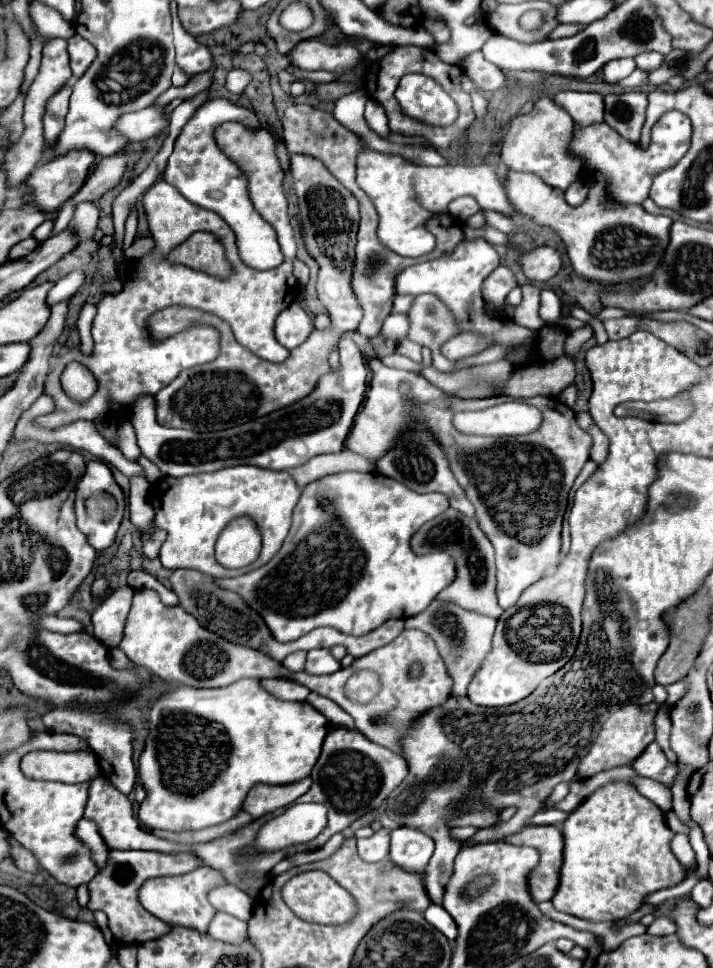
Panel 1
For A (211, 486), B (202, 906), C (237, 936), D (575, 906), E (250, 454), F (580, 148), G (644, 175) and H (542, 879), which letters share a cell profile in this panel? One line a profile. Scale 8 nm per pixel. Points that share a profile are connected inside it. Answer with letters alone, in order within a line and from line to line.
A
B
C
D
E
F G
H

